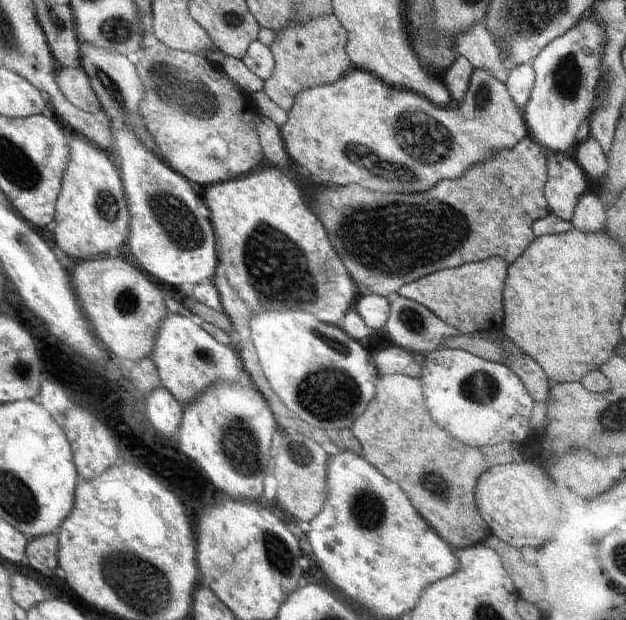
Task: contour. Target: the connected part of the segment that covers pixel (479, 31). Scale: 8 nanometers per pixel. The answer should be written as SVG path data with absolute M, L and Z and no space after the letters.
M477 22L467 32L459 32L454 42L458 55L470 60L474 68L493 74L503 84L507 82L509 70L501 62L499 49L483 23Z

